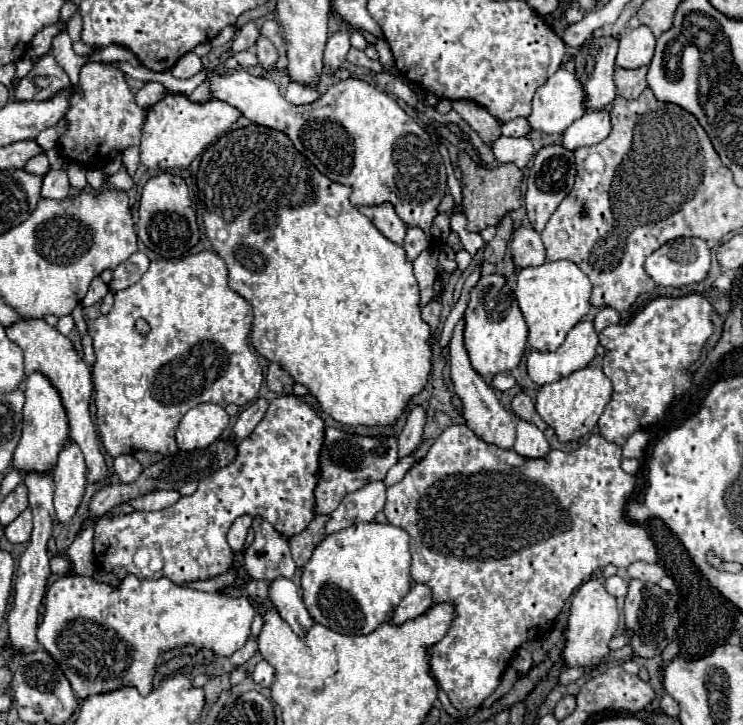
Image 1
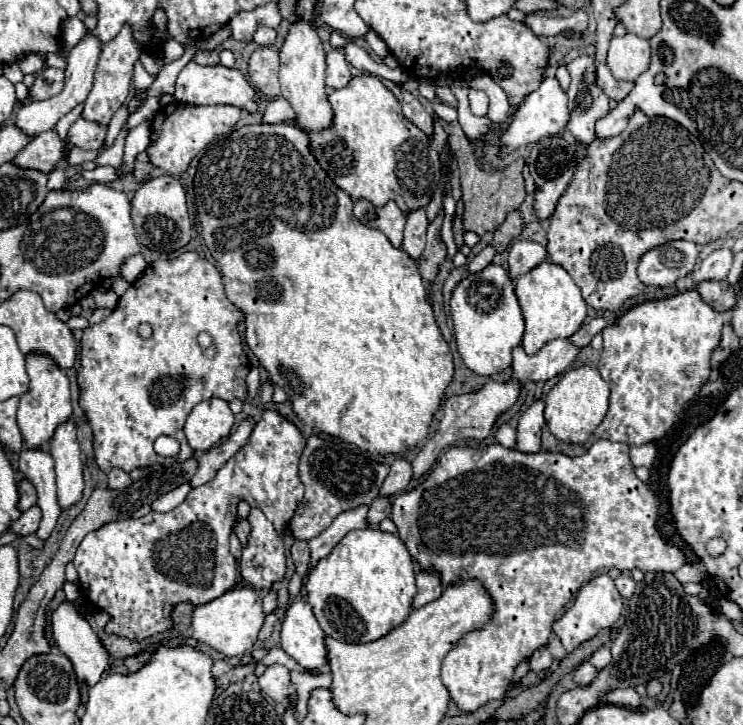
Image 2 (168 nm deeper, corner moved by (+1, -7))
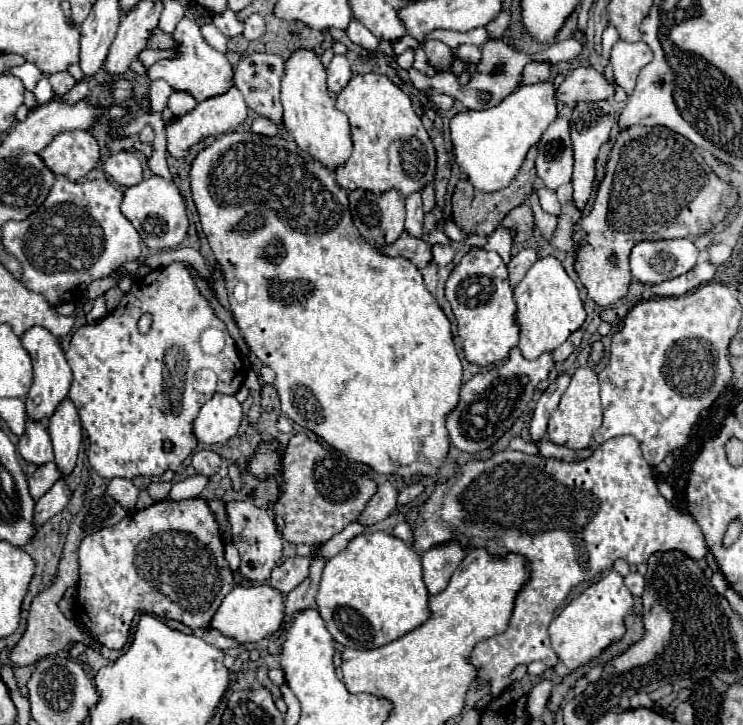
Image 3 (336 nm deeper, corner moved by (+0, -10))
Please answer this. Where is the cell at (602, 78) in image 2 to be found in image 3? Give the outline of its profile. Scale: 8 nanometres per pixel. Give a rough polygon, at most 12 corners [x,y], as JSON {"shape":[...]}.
{"shape":[[594,68],[572,70],[556,100],[578,102],[612,96],[612,84]]}

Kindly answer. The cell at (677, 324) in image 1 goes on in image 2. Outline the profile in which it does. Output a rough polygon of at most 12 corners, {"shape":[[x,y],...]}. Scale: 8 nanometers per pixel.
{"shape":[[697,291],[601,331],[593,433],[661,439],[707,383],[723,315]]}

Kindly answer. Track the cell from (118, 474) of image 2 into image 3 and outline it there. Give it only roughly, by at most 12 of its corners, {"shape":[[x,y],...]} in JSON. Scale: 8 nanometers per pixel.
{"shape":[[124,478],[110,480],[106,494],[134,514],[138,488]]}

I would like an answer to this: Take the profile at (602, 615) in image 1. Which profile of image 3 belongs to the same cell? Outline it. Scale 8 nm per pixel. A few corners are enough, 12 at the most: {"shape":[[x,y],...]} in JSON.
{"shape":[[616,570],[568,602],[550,640],[570,670],[626,634]]}

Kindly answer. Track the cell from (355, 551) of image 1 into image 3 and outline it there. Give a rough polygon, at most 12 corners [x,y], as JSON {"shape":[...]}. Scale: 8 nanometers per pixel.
{"shape":[[364,532],[316,604],[340,646],[380,648],[430,618],[420,554]]}

